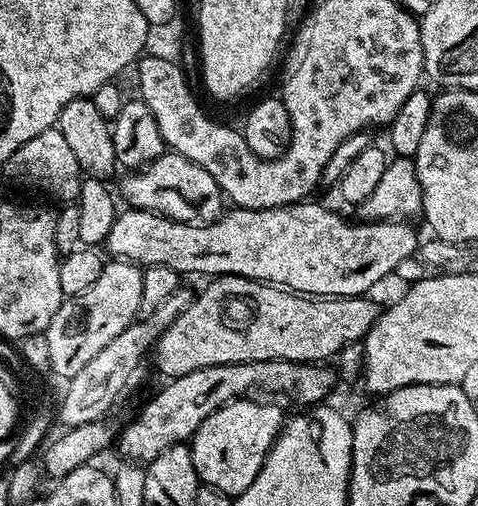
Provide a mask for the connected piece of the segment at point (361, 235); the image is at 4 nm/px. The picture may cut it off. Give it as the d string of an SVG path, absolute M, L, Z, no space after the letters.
M314 200L304 202L292 202L289 206L276 206L275 208L263 208L262 210L243 210L240 208L229 208L222 213L215 222L207 222L200 226L187 224L186 222L176 222L170 218L164 218L161 214L152 214L150 210L135 210L125 208L118 213L115 224L111 224L111 230L105 237L104 249L109 249L114 259L135 262L142 267L163 264L167 268L175 268L178 274L188 276L188 274L209 274L205 276L220 276L223 274L239 274L243 278L254 278L256 282L267 282L274 286L284 286L286 290L296 290L299 294L336 294L339 298L356 298L370 293L376 282L381 282L385 277L392 275L397 269L399 260L412 258L419 250L419 237L412 230L410 223L405 220L392 221L364 221L344 222L333 210L328 210L325 206L320 206Z

